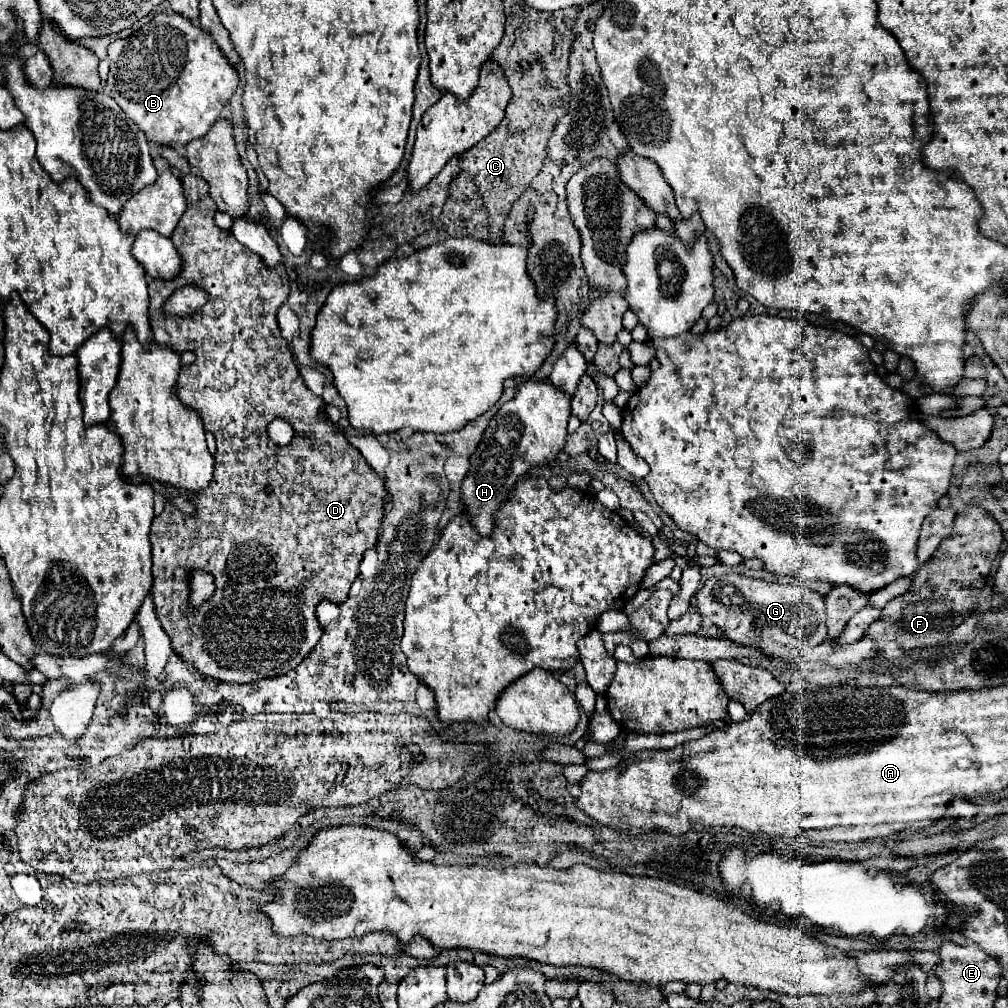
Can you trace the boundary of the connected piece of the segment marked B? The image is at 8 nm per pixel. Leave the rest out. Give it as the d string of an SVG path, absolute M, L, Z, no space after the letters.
M158 12L132 36L108 46L110 96L126 116L158 146L188 144L206 136L238 88L238 74L216 42L194 22L174 12Z

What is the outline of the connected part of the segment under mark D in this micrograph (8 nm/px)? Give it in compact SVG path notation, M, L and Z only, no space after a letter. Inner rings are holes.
M190 174L182 178L182 186L184 186L184 196L186 196L186 214L182 216L176 232L172 234L172 242L178 248L178 252L182 254L184 260L184 270L178 278L174 280L152 280L148 284L148 292L150 292L150 326L152 326L152 334L154 340L163 345L167 345L174 351L182 353L190 350L196 354L194 364L190 366L182 366L178 380L176 380L176 390L174 394L178 396L178 400L188 408L188 410L196 410L204 422L204 430L212 432L216 442L218 442L218 452L214 456L216 460L216 470L214 470L214 480L208 488L208 492L204 492L204 496L200 496L200 500L190 500L190 504L196 508L196 514L184 514L180 512L170 500L164 506L164 512L154 518L152 522L152 530L150 530L150 542L152 542L152 574L154 574L154 586L152 586L152 600L154 600L154 608L156 608L156 616L164 628L164 632L168 634L168 638L172 640L172 650L184 660L190 662L194 668L198 668L200 672L204 672L206 676L218 678L222 682L232 682L232 684L248 684L248 682L256 682L256 680L264 680L264 678L276 678L282 676L290 670L294 670L318 644L320 636L324 634L322 626L316 620L316 606L322 600L330 600L334 604L342 604L348 598L348 590L352 586L352 582L356 580L356 576L360 574L358 566L366 554L366 550L376 546L378 540L378 528L384 516L384 506L386 506L386 488L384 488L384 480L368 466L368 462L364 460L364 456L348 442L348 438L344 436L344 432L332 424L330 420L324 418L324 400L320 396L316 396L312 390L308 390L308 386L304 384L298 366L292 358L292 350L288 346L288 342L282 338L278 322L276 322L276 312L282 306L282 302L286 302L288 298L288 276L282 264L278 264L276 268L266 268L262 258L258 254L254 254L252 250L248 250L246 246L242 246L232 232L222 230L214 224L212 216L216 212L216 204L212 202L212 198L208 196L208 184L204 184L204 178L198 174ZM184 286L196 286L200 290L204 290L208 294L208 302L188 314L188 316L176 316L176 314L166 314L164 312L164 302L168 300L168 296L172 296L178 288ZM274 418L284 418L292 428L294 428L294 440L288 446L278 446L274 444L268 434L266 434L266 426L274 420ZM188 568L204 568L206 572L212 572L216 578L216 596L212 596L212 600L204 606L200 606L200 610L192 612L188 608Z

